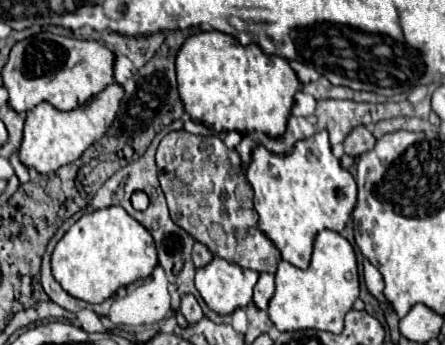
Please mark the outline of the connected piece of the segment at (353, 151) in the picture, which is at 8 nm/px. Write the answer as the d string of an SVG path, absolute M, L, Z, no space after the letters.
M358 126L356 130L352 130L352 134L344 140L344 152L352 158L358 158L360 154L364 154L368 150L364 136L372 136L364 126Z

